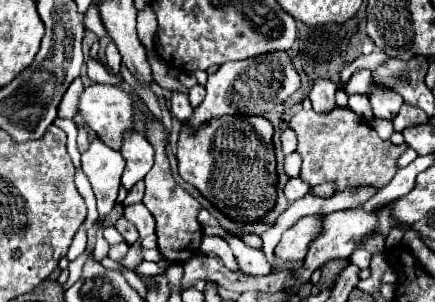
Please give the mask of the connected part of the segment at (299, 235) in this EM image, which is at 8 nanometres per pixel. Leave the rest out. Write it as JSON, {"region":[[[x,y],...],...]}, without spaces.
{"region":[[[303,216],[293,228],[283,234],[281,242],[275,248],[275,258],[283,264],[301,262],[305,258],[313,232],[317,232],[317,216]]]}

